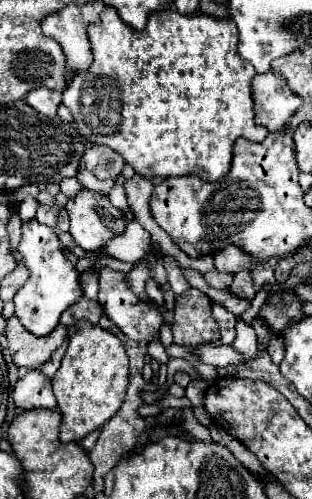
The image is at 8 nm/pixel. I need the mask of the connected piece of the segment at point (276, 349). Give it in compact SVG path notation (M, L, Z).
M278 337L272 339L267 346L267 352L271 356L272 361L275 364L279 365L285 355L285 346L283 338Z

